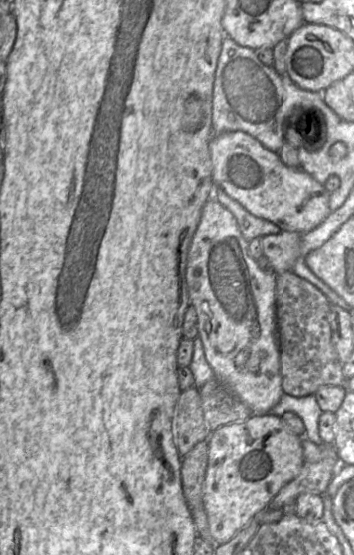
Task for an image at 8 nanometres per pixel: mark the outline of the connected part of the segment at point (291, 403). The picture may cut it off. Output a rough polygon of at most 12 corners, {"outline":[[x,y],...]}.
{"outline":[[284,394],[270,413],[294,412],[306,428],[306,439],[320,446],[323,411],[314,394]]}

